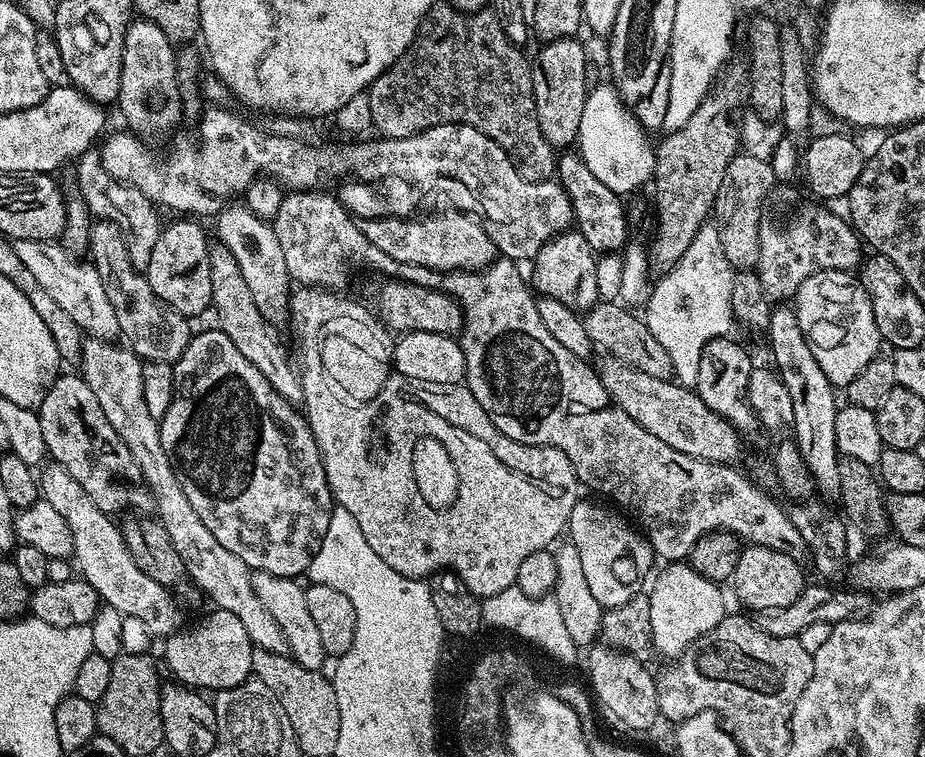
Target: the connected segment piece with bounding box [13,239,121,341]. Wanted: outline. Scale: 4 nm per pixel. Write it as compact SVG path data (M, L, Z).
M18 239L13 241L13 248L26 265L26 270L30 270L34 279L56 299L58 306L62 306L62 310L66 310L66 314L78 322L81 333L97 340L111 341L121 335L117 315L110 304L101 272L93 263L77 258L55 240Z

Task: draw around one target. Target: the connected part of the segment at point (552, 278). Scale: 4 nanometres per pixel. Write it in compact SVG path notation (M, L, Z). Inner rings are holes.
M569 230L555 236L549 244L544 244L542 250L534 258L536 269L531 279L537 293L558 298L573 310L587 310L601 299L600 276L596 273L596 258L598 252L591 248L590 242L579 232Z

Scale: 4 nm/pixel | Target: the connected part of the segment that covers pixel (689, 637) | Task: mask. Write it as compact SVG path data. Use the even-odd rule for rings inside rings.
M672 562L656 578L647 600L650 608L650 625L654 646L676 656L700 636L713 633L727 617L719 585L698 574L686 562Z

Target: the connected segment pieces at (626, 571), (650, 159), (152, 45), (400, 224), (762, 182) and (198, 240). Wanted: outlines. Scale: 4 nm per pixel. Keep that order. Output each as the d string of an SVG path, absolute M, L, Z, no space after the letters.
M577 502L572 507L567 527L567 531L572 532L571 543L575 544L582 558L582 570L586 574L593 601L597 605L602 604L605 609L618 608L633 600L641 591L640 583L647 578L648 571L652 568L652 560L654 561L652 545L649 544L647 536L639 527L630 523L627 515L616 512L611 512L600 504Z
M590 94L582 108L576 146L590 172L610 190L626 196L647 181L649 183L655 175L656 148L646 135L639 118L616 95Z
M143 18L133 19L125 32L124 53L122 54L120 94L118 106L124 115L129 129L136 134L144 132L168 132L175 129L181 120L176 117L176 82L178 77L172 79L172 71L178 67L178 58L174 42L169 38L162 26L152 20Z
M447 211L436 212L433 216L420 214L415 218L407 216L382 216L379 220L363 221L362 227L366 238L370 238L370 242L374 242L374 246L378 246L378 250L382 250L390 258L397 260L399 264L426 266L439 272L475 272L481 268L487 268L498 256L496 241L492 233L464 211Z
M738 152L728 164L712 211L714 220L716 216L718 222L718 240L721 246L719 249L727 263L739 264L743 259L749 261L756 258L762 243L760 219L764 215L764 198L775 184L773 166L769 159Z
M176 218L172 225L161 227L160 237L154 246L154 254L150 254L150 262L146 267L146 277L153 287L154 293L168 303L184 317L195 318L199 312L209 311L212 308L212 279L210 278L210 243L208 236L199 219Z

